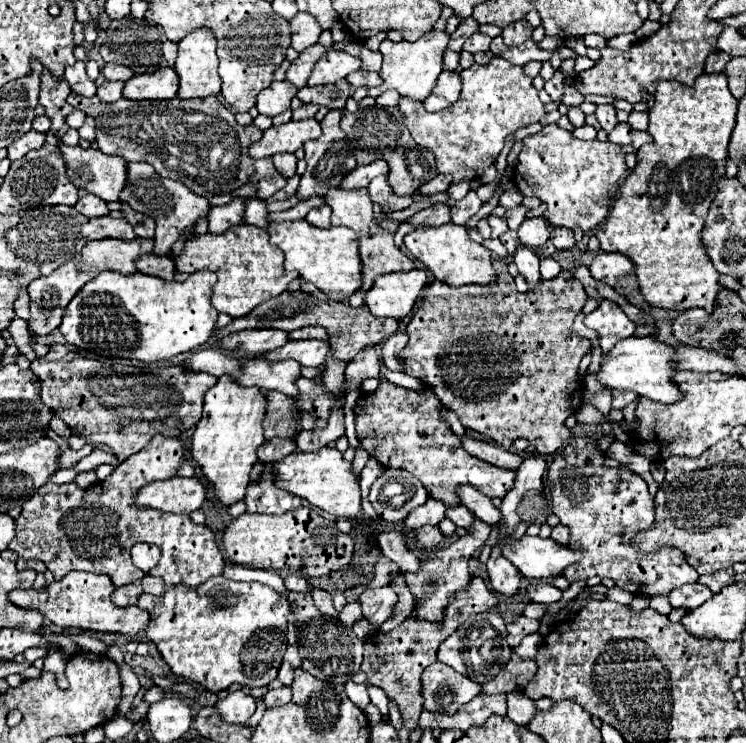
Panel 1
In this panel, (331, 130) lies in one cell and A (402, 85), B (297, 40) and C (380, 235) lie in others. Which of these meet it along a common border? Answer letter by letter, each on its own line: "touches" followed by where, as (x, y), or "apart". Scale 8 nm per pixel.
A: apart
B: apart
C: touches (329, 189)

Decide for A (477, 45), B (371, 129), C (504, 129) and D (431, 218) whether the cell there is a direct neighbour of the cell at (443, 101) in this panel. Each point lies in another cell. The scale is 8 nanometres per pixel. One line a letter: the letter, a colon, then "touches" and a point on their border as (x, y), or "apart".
A: apart
B: apart
C: touches (450, 104)
D: apart

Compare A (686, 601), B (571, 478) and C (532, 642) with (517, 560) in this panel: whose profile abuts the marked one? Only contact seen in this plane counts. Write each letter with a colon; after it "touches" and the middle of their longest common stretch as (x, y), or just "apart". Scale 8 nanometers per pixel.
A: apart
B: touches (574, 560)
C: apart

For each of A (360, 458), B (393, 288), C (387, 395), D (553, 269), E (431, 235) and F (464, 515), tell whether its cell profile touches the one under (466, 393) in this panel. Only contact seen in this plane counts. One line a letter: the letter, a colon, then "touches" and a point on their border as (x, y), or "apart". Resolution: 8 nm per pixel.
A: apart
B: touches (421, 294)
C: touches (436, 395)
D: touches (552, 277)
E: touches (465, 284)
F: apart

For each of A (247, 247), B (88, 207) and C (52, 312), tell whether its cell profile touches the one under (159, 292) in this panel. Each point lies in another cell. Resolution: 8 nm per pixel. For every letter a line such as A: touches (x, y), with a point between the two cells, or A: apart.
A: touches (214, 287)
B: apart
C: touches (87, 283)

